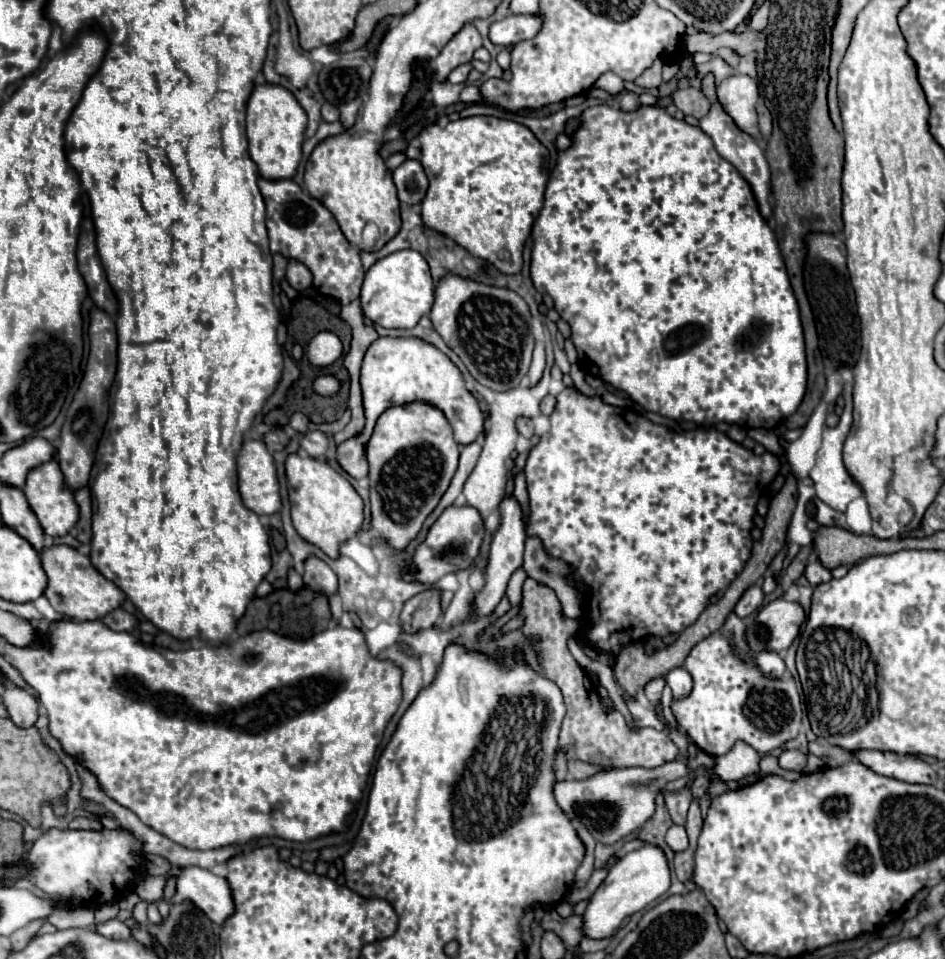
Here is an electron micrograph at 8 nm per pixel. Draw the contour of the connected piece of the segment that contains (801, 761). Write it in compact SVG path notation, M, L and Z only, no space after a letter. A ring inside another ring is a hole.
M784 750L780 756L780 768L782 770L792 770L792 772L802 772L806 766L808 754L800 750Z

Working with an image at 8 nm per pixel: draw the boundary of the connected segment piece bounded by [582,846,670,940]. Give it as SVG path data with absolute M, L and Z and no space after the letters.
M642 846L626 854L610 868L606 880L590 896L590 902L582 914L582 934L592 940L614 936L626 916L632 916L634 912L646 908L652 900L666 894L668 888L670 888L670 870L664 852L658 846Z

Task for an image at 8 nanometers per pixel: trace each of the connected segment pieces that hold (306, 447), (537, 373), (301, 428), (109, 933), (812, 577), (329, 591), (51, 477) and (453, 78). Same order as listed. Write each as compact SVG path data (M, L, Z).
M318 430L316 432L308 432L302 438L300 448L312 458L322 458L326 454L326 448L328 448L328 438L326 438L326 434L322 434Z
M536 342L536 348L534 348L534 356L532 356L532 366L530 366L530 372L528 372L528 384L534 386L540 378L542 378L542 372L544 372L544 344L542 342Z
M296 412L296 414L290 418L290 428L296 430L296 432L300 432L300 434L306 434L306 432L308 432L308 426L310 426L308 418L306 418L304 414L300 414L300 412Z
M112 918L112 920L96 924L96 932L106 936L106 938L112 938L112 940L126 940L126 938L132 936L130 928L124 922L120 922L118 918Z
M812 554L812 556L810 556L804 576L806 576L806 580L808 580L812 586L818 586L818 584L822 584L822 582L828 582L828 580L832 580L832 574L830 574L830 570L822 566L822 562L818 560L818 556L816 556L816 554Z
M310 556L304 560L304 586L322 592L326 596L332 596L338 590L338 578L332 572L332 568L322 562L316 556Z
M50 460L30 470L24 486L24 494L48 536L66 536L72 530L72 526L78 522L78 504L74 500L74 492L64 484L64 478L56 460Z
M462 64L462 66L454 68L454 70L448 74L448 80L450 80L452 84L466 82L466 78L468 78L468 72L470 72L470 70L472 70L472 64Z

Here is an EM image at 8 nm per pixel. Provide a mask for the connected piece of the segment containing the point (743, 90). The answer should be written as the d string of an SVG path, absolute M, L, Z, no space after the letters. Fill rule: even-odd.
M736 74L726 78L716 90L720 106L726 114L732 116L736 126L750 134L754 140L760 140L762 134L758 130L758 114L756 114L756 100L758 100L758 84L744 74Z

